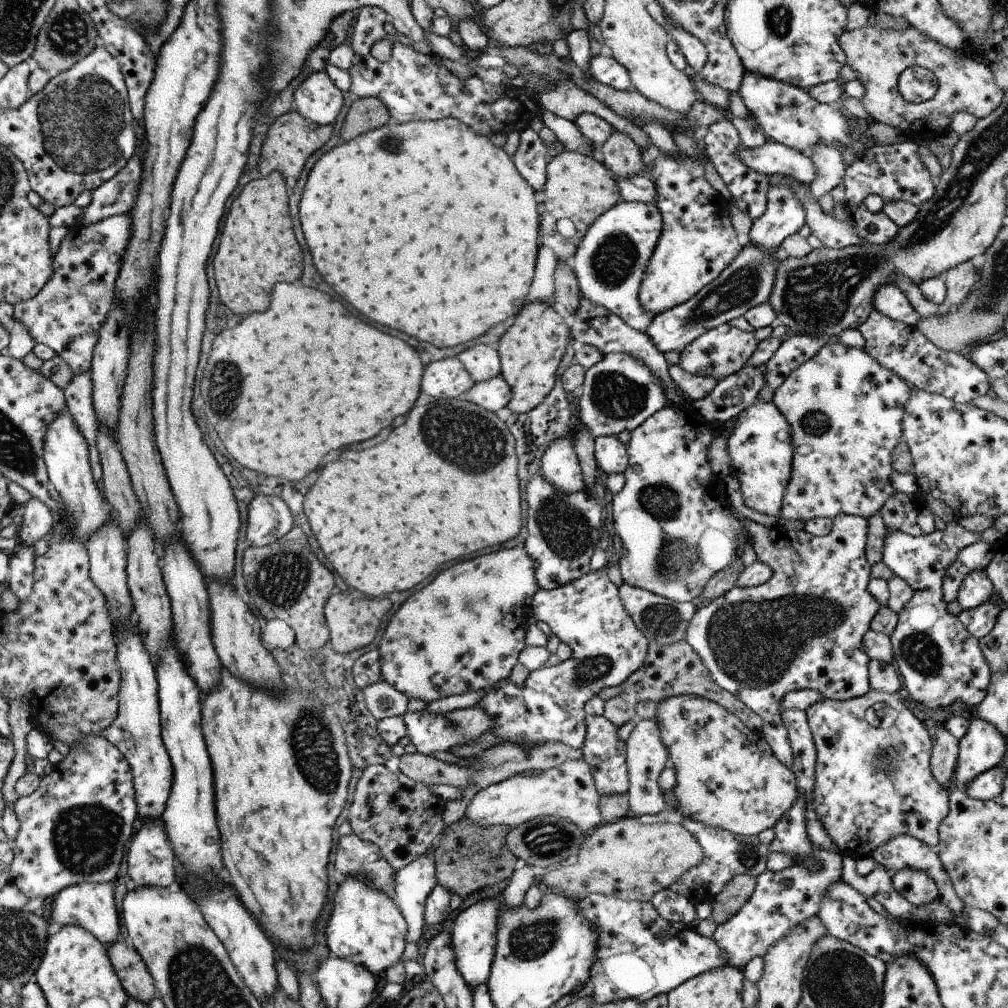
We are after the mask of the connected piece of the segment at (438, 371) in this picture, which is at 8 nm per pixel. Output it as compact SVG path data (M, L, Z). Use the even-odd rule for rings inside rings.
M449 357L428 364L424 372L424 393L436 399L459 398L475 387L471 374L457 357Z

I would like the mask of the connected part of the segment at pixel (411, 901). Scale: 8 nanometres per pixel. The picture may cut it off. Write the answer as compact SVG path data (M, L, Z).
M432 854L420 856L394 874L394 900L408 922L408 943L416 944L422 937L426 900L436 884L435 858Z

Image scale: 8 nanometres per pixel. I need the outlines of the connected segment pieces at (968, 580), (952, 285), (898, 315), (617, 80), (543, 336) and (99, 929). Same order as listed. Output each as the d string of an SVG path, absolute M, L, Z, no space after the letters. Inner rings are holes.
M974 570L964 578L957 600L964 611L978 608L980 604L989 602L994 596L994 586L990 582L986 570Z
M972 260L954 266L945 272L946 303L953 308L960 306L976 285L978 270Z
M884 284L874 294L874 309L892 320L902 322L910 327L917 327L921 317L906 294L893 284Z
M601 55L592 57L588 70L594 76L594 80L616 91L634 90L631 74L614 57Z
M531 302L524 306L514 320L514 324L506 330L506 334L500 338L496 350L501 359L501 377L507 380L512 389L512 400L508 402L508 408L514 414L524 414L532 408L537 408L551 394L556 386L556 370L564 357L564 350L570 342L571 328L570 318L560 308L546 302Z
M82 882L81 884L72 884L72 886L62 888L52 898L52 922L55 923L56 927L70 924L87 929L105 946L116 942L116 938L120 934L120 916L118 916L116 902L114 902L112 883Z

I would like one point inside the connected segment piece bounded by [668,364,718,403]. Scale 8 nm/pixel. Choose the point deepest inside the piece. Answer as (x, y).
(696, 387)

